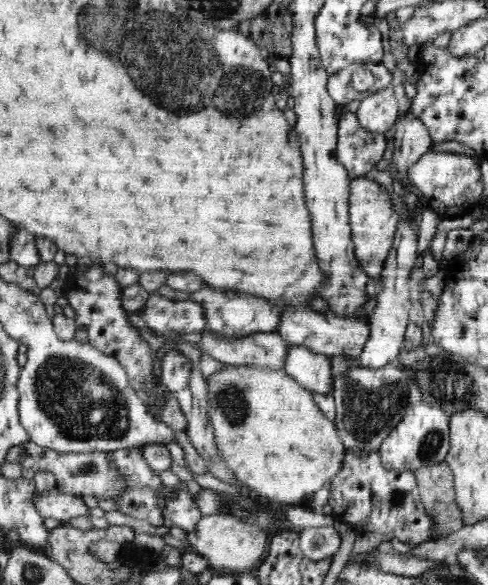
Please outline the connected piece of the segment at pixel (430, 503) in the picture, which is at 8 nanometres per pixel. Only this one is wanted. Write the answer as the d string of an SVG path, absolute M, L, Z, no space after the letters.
M446 462L424 467L413 473L418 483L420 500L432 523L433 538L446 538L464 525L456 504L454 475Z

